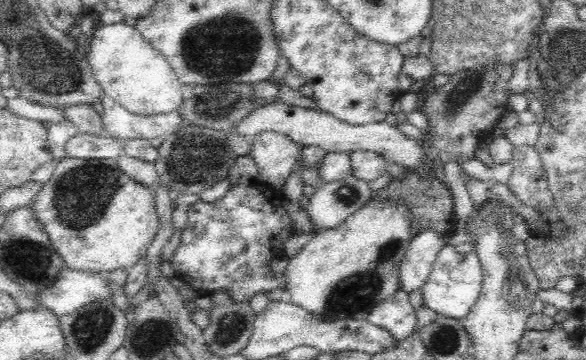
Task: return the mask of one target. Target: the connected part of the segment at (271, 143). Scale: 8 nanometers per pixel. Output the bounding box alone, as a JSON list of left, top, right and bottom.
[251,132,299,191]

